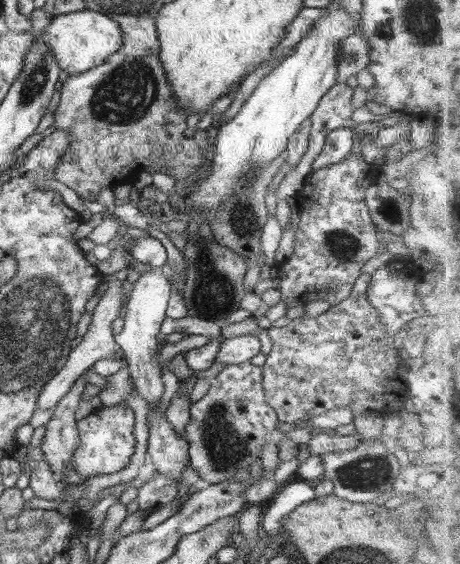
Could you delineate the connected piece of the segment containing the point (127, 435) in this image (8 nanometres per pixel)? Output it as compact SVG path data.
M125 405L104 407L98 412L78 420L76 423L80 444L74 452L72 462L75 472L82 476L98 476L120 472L130 464L136 447L133 428L136 424L134 412Z

